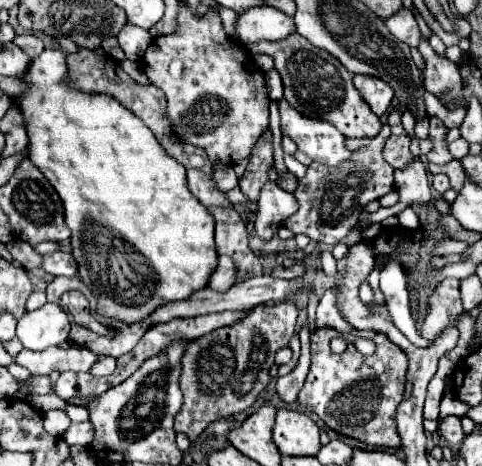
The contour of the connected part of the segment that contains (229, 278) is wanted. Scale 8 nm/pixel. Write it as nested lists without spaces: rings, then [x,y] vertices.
[[[221,255],[217,273],[213,273],[213,279],[209,279],[209,287],[215,291],[227,291],[237,281],[237,265],[231,257]]]

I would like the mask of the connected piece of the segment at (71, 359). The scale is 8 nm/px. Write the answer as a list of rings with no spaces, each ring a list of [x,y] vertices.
[[[53,347],[43,351],[23,349],[15,359],[19,365],[27,367],[31,375],[49,375],[51,371],[85,371],[87,373],[99,361],[99,355],[89,351],[87,347],[71,347],[67,351]]]

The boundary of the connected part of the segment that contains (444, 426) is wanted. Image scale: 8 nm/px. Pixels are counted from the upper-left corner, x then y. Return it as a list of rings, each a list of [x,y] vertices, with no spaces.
[[[447,417],[441,423],[441,435],[449,443],[461,443],[465,439],[465,433],[461,429],[461,419],[459,417]]]

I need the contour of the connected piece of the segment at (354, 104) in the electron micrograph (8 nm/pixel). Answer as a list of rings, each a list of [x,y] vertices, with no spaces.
[[[293,33],[285,41],[259,41],[253,45],[253,55],[263,53],[273,57],[273,67],[283,79],[285,99],[305,117],[319,117],[329,121],[349,139],[365,139],[377,137],[381,131],[381,119],[361,101],[357,89],[353,89],[353,75],[329,53],[313,47],[305,37]]]

